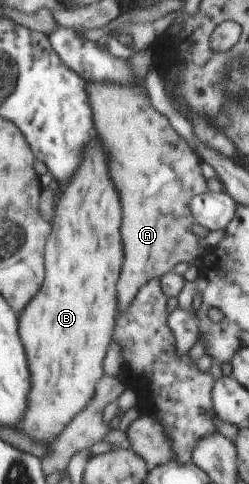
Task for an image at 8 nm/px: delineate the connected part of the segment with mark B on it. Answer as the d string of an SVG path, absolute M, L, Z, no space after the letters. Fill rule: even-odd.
M99 137L86 146L82 161L81 169L75 173L57 205L53 237L49 237L45 253L45 289L41 289L37 301L33 301L33 305L29 305L19 315L20 335L32 367L32 391L26 417L17 429L46 447L51 447L53 441L68 428L69 423L94 399L97 385L104 377L103 361L109 343L115 339L119 317L118 282L125 261L124 239L121 237L121 197L109 175L109 154Z

